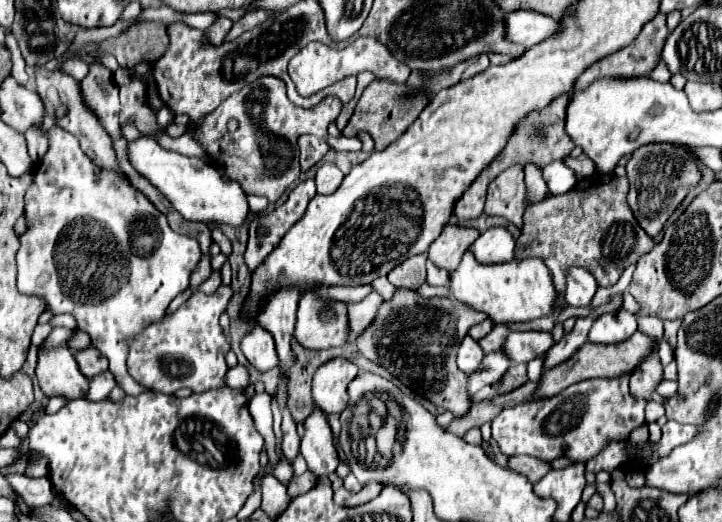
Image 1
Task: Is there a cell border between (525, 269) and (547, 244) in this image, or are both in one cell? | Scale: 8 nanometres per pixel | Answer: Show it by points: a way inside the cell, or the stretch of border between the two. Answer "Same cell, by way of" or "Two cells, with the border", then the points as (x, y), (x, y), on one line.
Two cells, with the border (514, 259), (523, 260), (531, 257), (542, 259), (551, 270), (559, 303)

